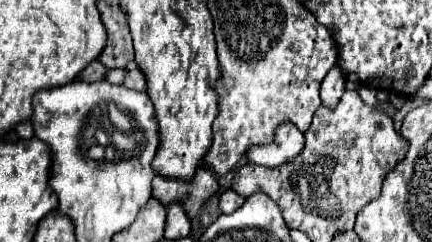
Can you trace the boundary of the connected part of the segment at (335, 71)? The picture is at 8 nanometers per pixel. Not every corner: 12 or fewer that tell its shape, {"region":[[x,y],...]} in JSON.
{"region":[[336,64],[321,83],[323,107],[333,109],[347,79]]}

